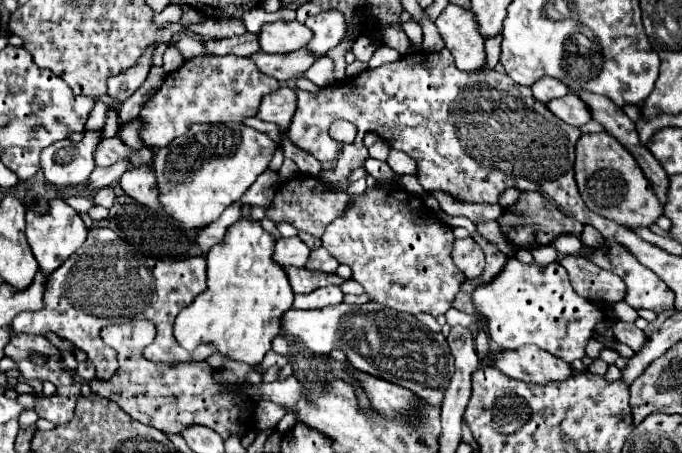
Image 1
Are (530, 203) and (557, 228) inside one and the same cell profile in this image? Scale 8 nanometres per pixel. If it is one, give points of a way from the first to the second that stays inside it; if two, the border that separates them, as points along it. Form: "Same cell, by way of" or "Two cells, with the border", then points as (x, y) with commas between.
Same cell, by way of (539, 219)

